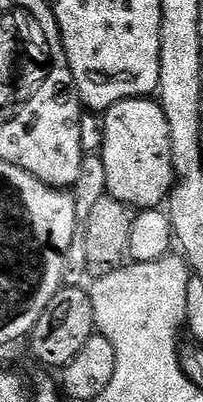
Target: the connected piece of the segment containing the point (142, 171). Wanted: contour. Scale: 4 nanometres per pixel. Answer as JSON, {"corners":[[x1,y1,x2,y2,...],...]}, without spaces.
{"corners":[[152,98,123,100,102,116,104,143,98,152,106,166,107,195,134,210,161,207,169,199,174,183,170,126,159,103]]}

